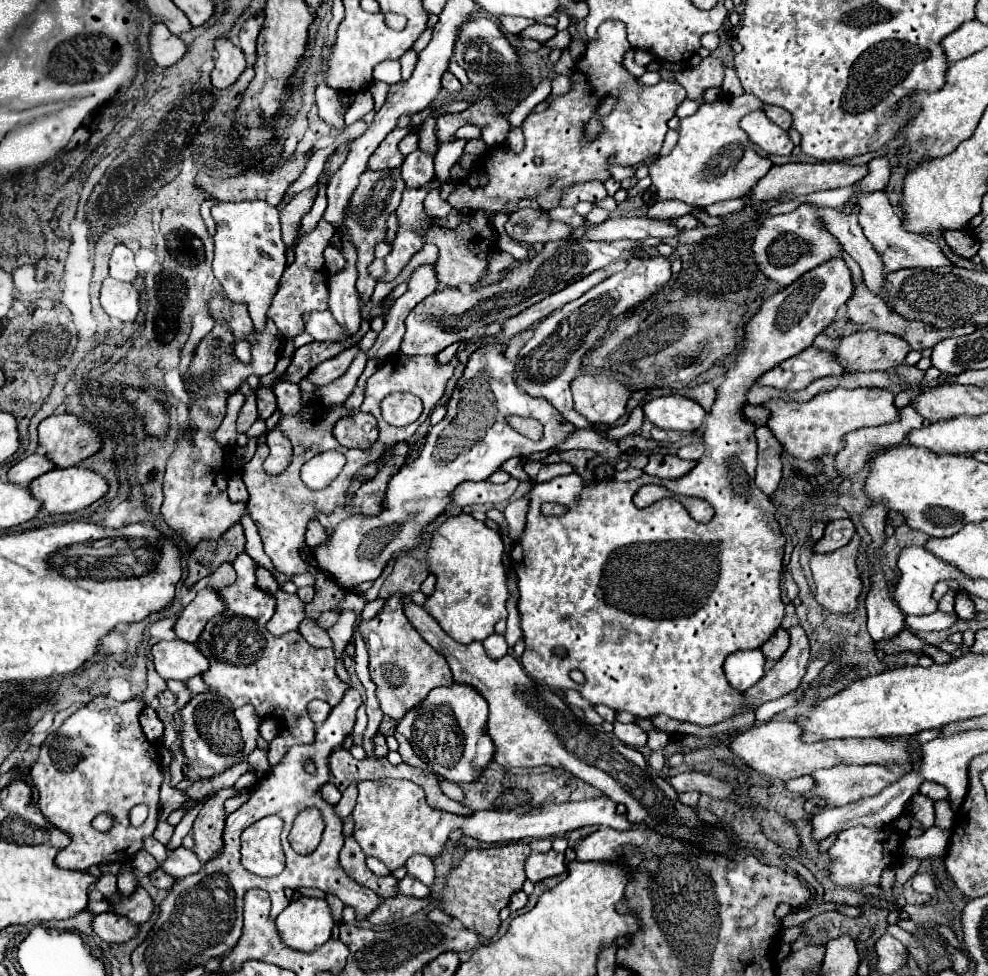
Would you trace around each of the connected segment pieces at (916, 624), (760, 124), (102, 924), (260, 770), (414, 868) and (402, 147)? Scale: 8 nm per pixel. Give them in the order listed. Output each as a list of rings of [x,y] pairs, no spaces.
[[[935,610],[927,616],[907,616],[905,624],[911,630],[945,630],[951,628],[959,620],[957,614],[947,614],[943,610]]]
[[[751,112],[741,120],[741,128],[749,134],[749,138],[767,154],[773,156],[789,156],[795,148],[789,134],[773,124],[763,112]]]
[[[103,912],[103,914],[93,916],[91,928],[101,940],[105,940],[109,944],[127,942],[137,932],[137,926],[133,926],[125,916],[115,914],[115,912]]]
[[[254,750],[248,756],[249,771],[255,774],[258,779],[263,778],[271,772],[273,766],[267,760],[267,751]]]
[[[417,854],[417,856],[413,856],[411,860],[407,860],[405,868],[407,868],[407,876],[419,878],[425,886],[433,886],[435,870],[433,870],[433,862],[431,862],[431,858]]]
[[[409,133],[398,144],[399,151],[407,156],[418,149],[419,137],[415,133]]]

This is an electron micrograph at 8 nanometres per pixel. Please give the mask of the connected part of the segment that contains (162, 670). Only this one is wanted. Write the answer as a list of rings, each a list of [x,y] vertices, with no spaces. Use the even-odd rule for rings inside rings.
[[[161,640],[151,648],[155,670],[161,678],[187,680],[207,670],[207,658],[199,654],[195,644],[183,640]]]

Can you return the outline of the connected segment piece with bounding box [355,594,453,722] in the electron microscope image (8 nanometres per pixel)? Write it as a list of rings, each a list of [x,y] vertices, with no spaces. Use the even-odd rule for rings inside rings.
[[[391,594],[385,608],[375,618],[361,618],[355,630],[361,632],[369,652],[369,672],[371,680],[377,684],[377,698],[381,702],[381,710],[393,720],[399,722],[399,718],[403,718],[407,710],[419,706],[435,686],[453,684],[447,660],[437,650],[433,650],[407,620],[399,594]]]

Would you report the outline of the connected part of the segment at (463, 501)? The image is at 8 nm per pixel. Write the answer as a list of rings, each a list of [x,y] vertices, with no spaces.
[[[511,478],[505,484],[489,484],[489,482],[461,482],[453,494],[453,504],[469,506],[469,504],[497,504],[509,500],[509,496],[515,492],[519,480]]]

